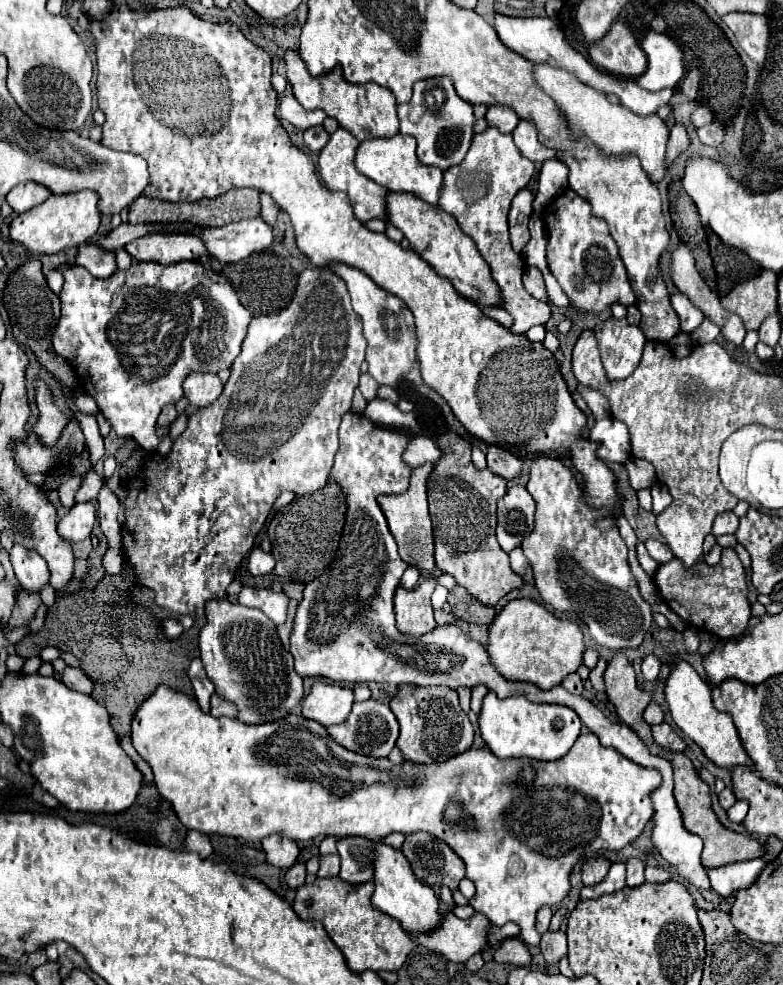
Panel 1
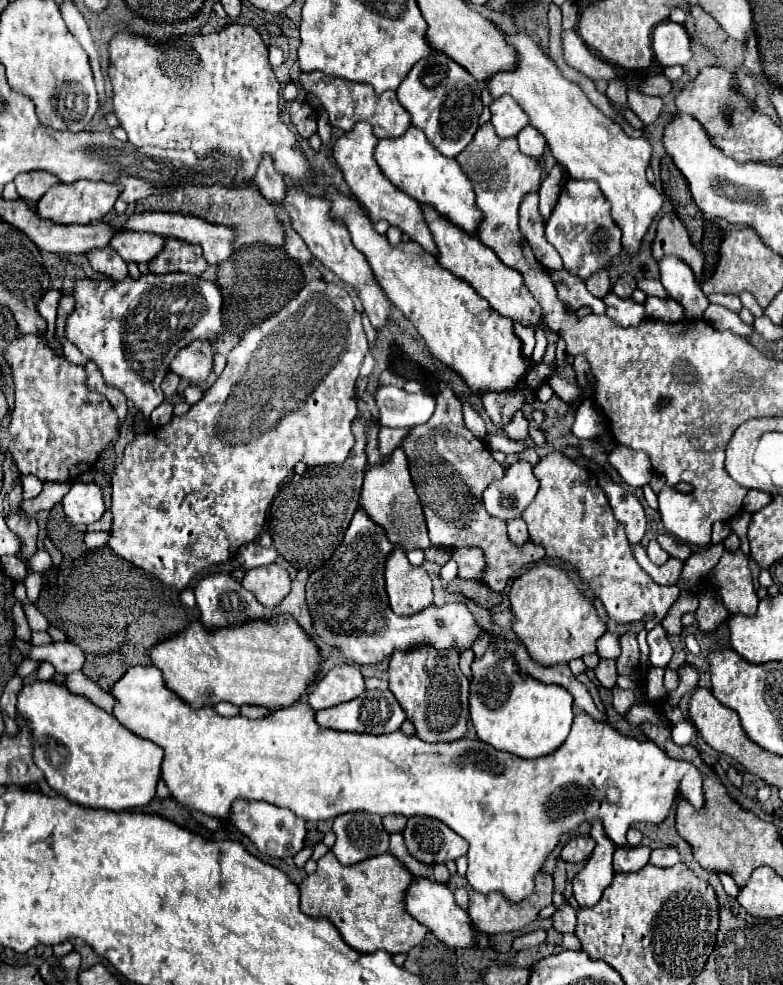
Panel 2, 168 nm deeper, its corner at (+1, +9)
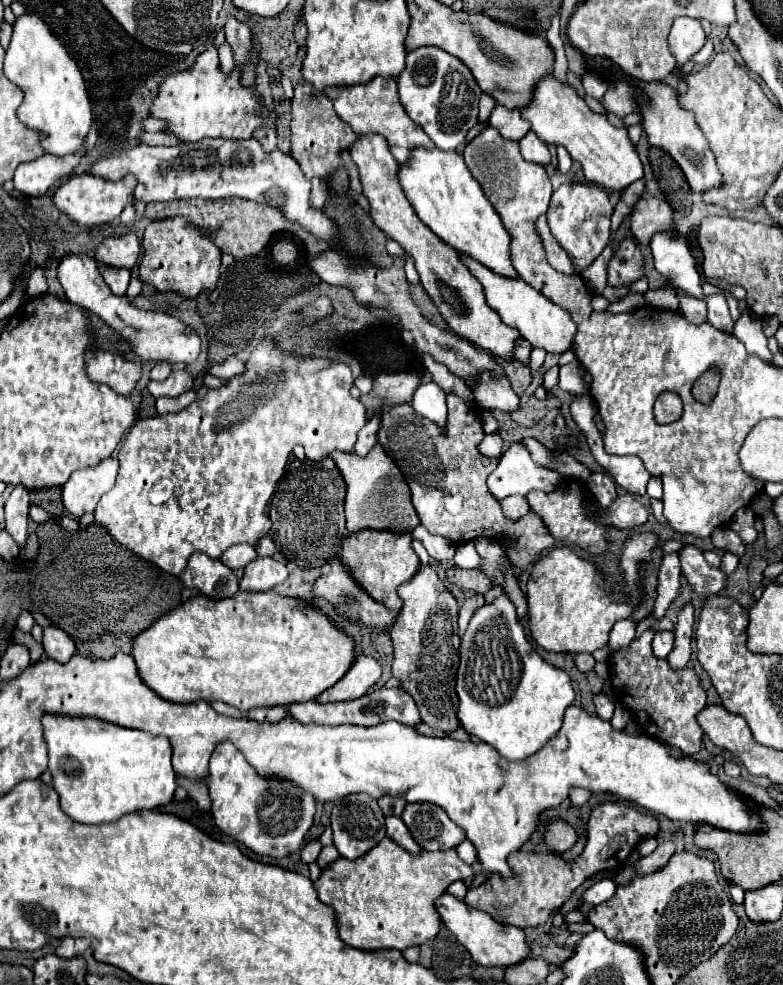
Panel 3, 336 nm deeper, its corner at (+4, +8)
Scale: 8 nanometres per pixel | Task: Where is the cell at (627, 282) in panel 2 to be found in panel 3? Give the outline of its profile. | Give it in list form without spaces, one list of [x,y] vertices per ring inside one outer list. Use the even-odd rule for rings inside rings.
[[[627,236],[623,242],[613,246],[613,256],[607,264],[609,286],[629,286],[631,282],[645,276],[645,262],[639,244]]]

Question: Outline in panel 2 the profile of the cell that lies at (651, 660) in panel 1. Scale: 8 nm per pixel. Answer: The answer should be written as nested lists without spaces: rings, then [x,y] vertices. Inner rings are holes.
[[[656,623],[648,631],[648,647],[650,647],[650,663],[654,667],[666,667],[672,657],[672,647],[670,647],[666,631],[662,629],[660,623]]]

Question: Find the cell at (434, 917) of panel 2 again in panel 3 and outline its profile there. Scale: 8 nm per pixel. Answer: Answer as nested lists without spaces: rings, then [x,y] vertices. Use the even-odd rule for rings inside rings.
[[[443,894],[437,900],[437,910],[443,918],[443,924],[457,936],[457,940],[469,950],[473,960],[481,966],[499,966],[499,968],[509,968],[515,966],[521,960],[527,960],[531,954],[531,946],[525,940],[525,930],[515,928],[515,926],[505,926],[495,922],[487,912],[473,910],[465,902],[457,900],[451,894]]]

